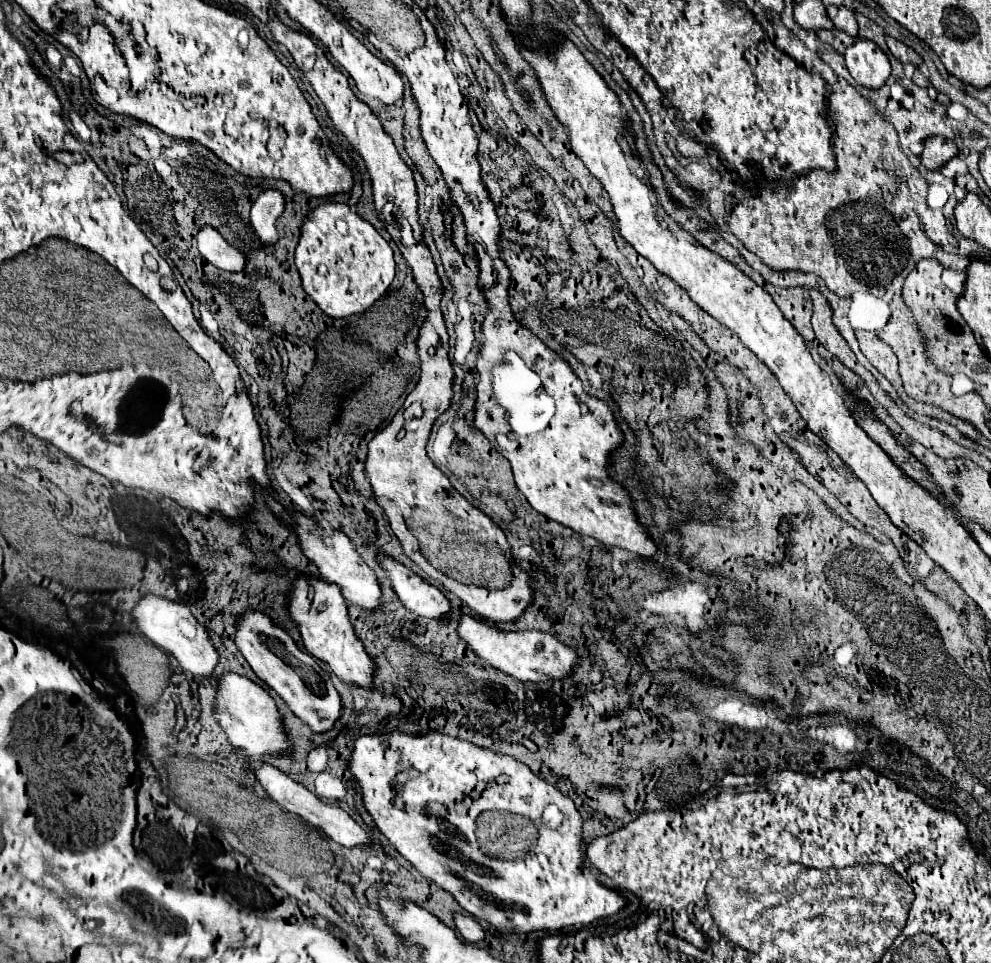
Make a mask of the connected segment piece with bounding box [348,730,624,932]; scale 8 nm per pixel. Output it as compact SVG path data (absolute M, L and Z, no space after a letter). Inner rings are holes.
M392 730L388 734L356 738L356 746L348 758L348 770L362 790L366 812L374 818L388 842L422 876L450 892L466 912L488 920L498 932L582 926L612 916L624 906L624 898L602 886L598 876L584 866L584 854L580 850L582 816L574 802L510 756L432 730L424 734ZM548 804L556 804L564 812L564 822L558 830L548 830L540 822L542 810Z

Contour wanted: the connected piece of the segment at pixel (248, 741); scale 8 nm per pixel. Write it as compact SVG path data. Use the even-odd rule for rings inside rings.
M224 672L218 678L218 688L214 694L214 718L226 732L230 744L248 750L254 758L260 758L266 752L282 754L290 748L274 700L258 684L240 674Z

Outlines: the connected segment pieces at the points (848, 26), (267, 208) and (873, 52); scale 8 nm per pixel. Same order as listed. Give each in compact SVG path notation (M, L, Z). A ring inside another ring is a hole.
M832 6L832 8L828 8L828 16L830 16L830 20L834 22L834 26L838 30L844 30L852 38L858 36L858 24L854 20L854 14L848 8L844 8L844 6Z
M272 188L260 192L256 202L252 204L250 222L252 222L252 228L256 230L258 242L262 246L274 244L278 240L276 218L280 218L284 214L284 208L286 208L286 196Z
M856 38L846 50L846 68L850 76L864 88L882 88L890 76L888 56L872 42Z

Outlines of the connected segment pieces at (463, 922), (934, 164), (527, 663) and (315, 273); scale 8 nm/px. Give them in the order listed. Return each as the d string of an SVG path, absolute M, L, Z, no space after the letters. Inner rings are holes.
M456 916L456 928L460 930L460 934L468 940L468 942L472 942L472 944L476 944L476 942L482 942L484 940L484 930L480 928L480 924L476 922L476 920L472 920L472 918L468 918L468 916Z
M930 136L924 140L924 152L920 156L920 162L928 170L938 170L954 156L958 156L958 148L952 140L946 140L942 136Z
M460 614L458 618L458 636L466 646L478 654L486 664L522 680L522 682L544 682L550 678L564 678L574 672L576 654L572 648L560 644L548 632L504 632L496 626L490 626L484 620Z
M327 201L312 209L300 228L296 266L304 292L332 318L366 312L392 284L394 258L390 244L360 214L343 203Z

